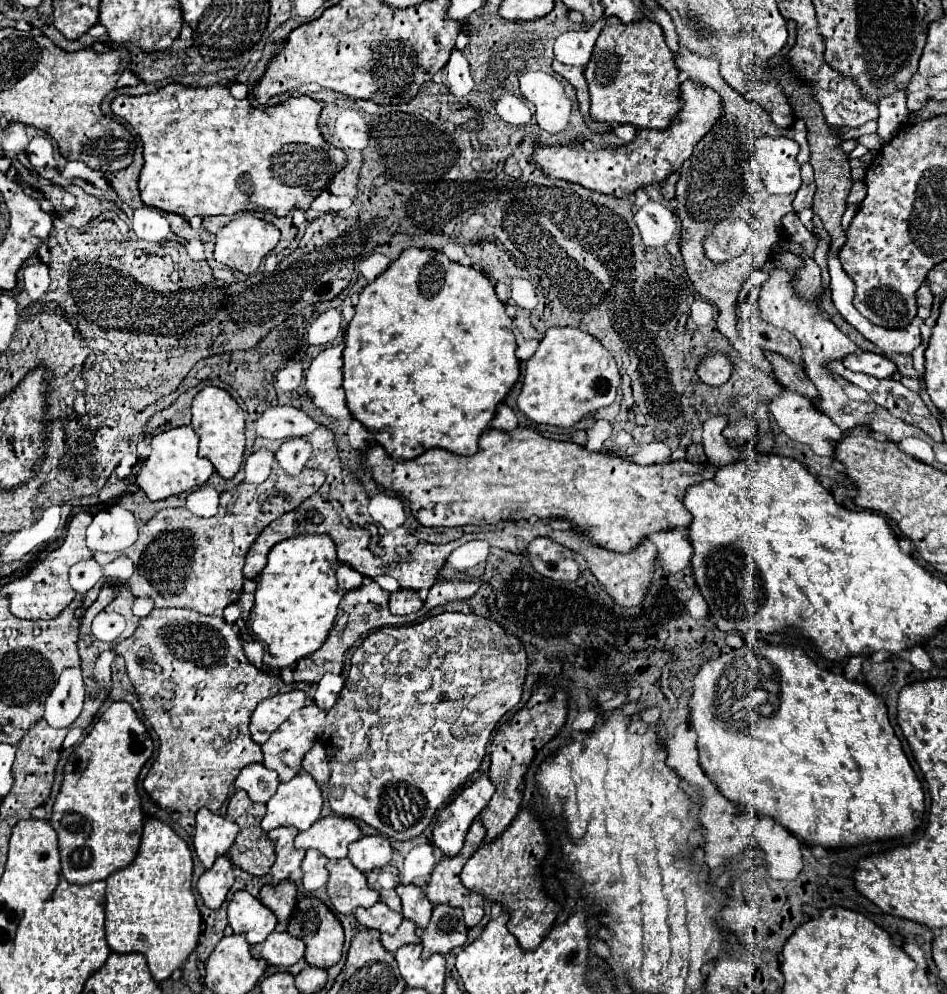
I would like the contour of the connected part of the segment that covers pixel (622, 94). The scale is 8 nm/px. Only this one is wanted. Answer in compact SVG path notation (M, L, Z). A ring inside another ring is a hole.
M616 17L606 19L584 75L592 97L590 115L600 123L630 123L638 129L666 129L682 107L674 53L666 47L660 25L650 19L628 25L620 23Z

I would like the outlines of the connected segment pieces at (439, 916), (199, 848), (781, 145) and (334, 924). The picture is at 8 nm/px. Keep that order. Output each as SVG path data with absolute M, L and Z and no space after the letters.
M436 905L434 915L428 927L418 929L418 935L422 937L422 959L428 959L432 953L450 953L456 947L462 947L466 943L468 927L464 923L460 907L450 905Z
M200 809L196 813L194 849L206 869L214 865L216 857L224 855L232 847L238 831L238 825L222 815L216 815L208 809Z
M790 137L754 139L752 153L760 167L760 177L770 193L796 193L800 189L798 151L798 143Z
M300 897L294 913L288 921L286 931L294 937L300 937L306 943L306 963L312 967L320 967L320 969L328 969L332 965L336 965L342 957L342 949L344 949L344 929L342 923L336 919L336 915L316 897Z

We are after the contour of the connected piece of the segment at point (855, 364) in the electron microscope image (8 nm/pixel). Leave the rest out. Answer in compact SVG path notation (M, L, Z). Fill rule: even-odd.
M858 351L858 353L850 353L842 359L844 367L850 369L850 371L856 371L856 373L866 373L870 377L876 377L876 379L886 379L886 377L892 377L892 373L896 371L896 365L882 357L882 355L876 355L876 353L866 353L866 351Z

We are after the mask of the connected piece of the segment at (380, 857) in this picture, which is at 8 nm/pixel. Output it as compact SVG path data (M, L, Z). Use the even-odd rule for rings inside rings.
M384 835L360 837L356 843L348 847L348 859L362 873L370 873L374 867L384 867L390 863L392 847Z

